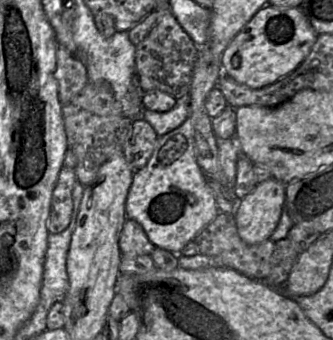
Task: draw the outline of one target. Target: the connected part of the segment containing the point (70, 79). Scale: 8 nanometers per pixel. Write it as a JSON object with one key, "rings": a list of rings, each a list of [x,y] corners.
{"rings":[[[60,44],[56,55],[56,79],[62,106],[68,104],[88,82],[84,63]]]}

